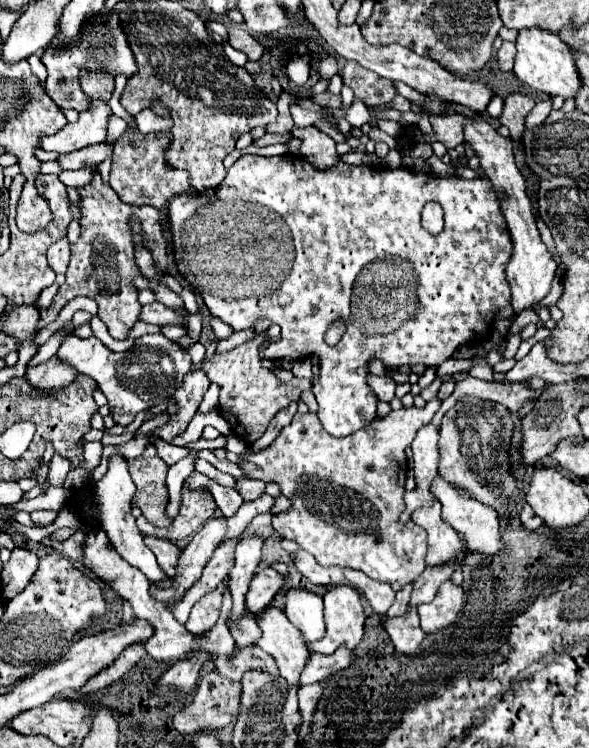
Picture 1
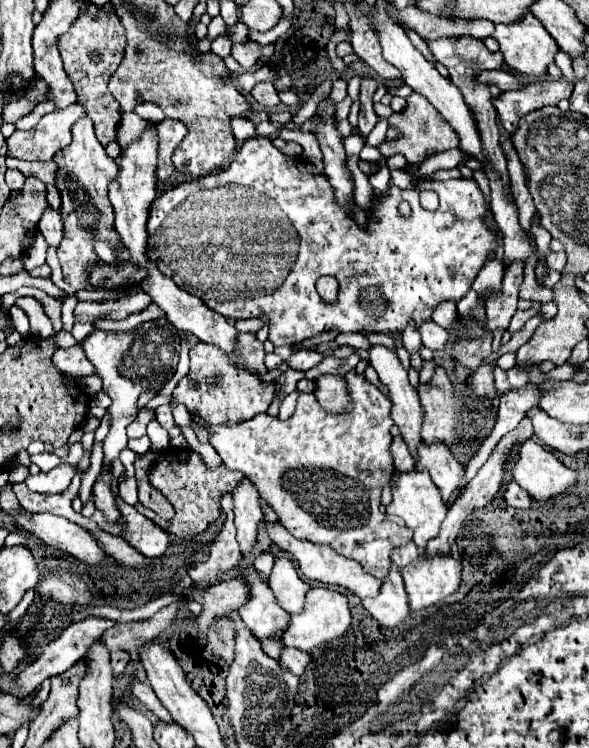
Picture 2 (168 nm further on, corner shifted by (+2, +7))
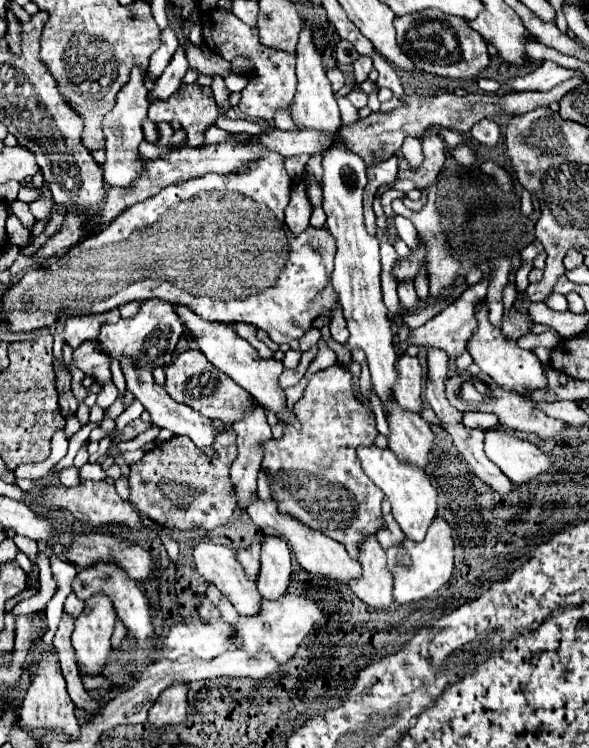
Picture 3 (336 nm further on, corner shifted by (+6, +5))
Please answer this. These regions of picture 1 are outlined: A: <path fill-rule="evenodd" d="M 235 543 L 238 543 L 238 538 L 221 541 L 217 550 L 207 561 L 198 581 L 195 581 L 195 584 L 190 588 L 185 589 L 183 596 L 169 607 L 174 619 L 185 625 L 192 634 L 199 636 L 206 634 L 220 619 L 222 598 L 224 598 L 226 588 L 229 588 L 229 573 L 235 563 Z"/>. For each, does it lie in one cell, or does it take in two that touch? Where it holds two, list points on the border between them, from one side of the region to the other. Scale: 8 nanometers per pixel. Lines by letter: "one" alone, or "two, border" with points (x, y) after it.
A: two, border (228, 575), (191, 608), (185, 624)

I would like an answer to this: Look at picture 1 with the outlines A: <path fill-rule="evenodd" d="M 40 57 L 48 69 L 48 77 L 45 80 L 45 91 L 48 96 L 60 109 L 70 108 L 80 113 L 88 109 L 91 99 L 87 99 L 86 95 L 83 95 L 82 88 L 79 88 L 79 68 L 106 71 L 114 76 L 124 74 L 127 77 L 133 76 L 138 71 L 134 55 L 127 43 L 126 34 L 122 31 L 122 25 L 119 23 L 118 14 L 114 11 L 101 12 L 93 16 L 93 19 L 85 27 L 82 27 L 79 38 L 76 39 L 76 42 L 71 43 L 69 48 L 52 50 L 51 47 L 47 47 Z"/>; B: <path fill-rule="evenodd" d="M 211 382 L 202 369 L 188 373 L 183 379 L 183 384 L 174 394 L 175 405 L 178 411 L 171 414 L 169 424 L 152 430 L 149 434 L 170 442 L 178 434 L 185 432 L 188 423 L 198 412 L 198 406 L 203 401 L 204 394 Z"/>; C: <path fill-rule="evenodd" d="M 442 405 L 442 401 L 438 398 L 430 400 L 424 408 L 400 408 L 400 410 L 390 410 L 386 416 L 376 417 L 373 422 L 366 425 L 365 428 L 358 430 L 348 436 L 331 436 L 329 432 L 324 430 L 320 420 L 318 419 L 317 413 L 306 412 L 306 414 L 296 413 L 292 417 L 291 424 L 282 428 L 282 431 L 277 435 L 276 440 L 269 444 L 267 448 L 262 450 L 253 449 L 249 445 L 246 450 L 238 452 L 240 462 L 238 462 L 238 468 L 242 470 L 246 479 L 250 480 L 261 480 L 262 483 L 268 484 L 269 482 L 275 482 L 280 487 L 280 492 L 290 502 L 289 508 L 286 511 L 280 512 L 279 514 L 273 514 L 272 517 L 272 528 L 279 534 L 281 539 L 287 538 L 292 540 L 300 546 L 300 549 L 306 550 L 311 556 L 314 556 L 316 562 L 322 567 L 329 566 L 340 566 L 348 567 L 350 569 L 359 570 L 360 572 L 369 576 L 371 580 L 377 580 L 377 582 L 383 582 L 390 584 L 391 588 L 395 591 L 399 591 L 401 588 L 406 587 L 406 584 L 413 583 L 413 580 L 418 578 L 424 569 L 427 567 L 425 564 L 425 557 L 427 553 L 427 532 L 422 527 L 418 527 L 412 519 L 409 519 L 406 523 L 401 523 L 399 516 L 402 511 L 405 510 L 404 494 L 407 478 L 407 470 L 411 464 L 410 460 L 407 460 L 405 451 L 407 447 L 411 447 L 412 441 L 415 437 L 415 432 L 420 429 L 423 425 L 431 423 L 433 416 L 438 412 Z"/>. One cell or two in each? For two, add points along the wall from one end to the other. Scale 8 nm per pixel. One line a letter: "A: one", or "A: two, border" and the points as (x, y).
A: one
B: one
C: one

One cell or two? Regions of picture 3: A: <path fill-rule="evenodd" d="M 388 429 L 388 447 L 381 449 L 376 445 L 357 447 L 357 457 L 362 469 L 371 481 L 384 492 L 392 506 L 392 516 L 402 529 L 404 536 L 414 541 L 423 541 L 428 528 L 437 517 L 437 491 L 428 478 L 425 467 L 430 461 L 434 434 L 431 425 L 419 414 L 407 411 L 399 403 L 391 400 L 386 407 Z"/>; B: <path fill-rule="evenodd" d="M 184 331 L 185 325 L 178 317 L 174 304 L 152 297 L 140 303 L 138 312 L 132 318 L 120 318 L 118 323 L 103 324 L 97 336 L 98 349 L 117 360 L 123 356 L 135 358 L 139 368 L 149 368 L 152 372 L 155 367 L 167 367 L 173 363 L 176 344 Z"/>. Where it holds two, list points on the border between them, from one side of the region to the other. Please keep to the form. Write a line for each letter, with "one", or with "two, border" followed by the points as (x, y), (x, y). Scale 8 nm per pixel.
A: two, border (388, 446), (401, 461), (408, 462), (424, 470)
B: one

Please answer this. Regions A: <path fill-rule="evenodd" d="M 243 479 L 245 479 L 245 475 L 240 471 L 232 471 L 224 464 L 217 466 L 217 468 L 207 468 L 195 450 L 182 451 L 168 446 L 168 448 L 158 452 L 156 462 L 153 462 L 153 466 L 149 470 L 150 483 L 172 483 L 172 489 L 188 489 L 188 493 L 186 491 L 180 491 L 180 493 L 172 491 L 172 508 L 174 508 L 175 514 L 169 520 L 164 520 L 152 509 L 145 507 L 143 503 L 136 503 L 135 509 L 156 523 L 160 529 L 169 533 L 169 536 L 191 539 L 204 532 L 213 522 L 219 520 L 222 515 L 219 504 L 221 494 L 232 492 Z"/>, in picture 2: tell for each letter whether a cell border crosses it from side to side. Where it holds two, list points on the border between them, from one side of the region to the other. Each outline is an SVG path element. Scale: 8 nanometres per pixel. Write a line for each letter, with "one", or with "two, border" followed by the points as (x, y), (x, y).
A: one

